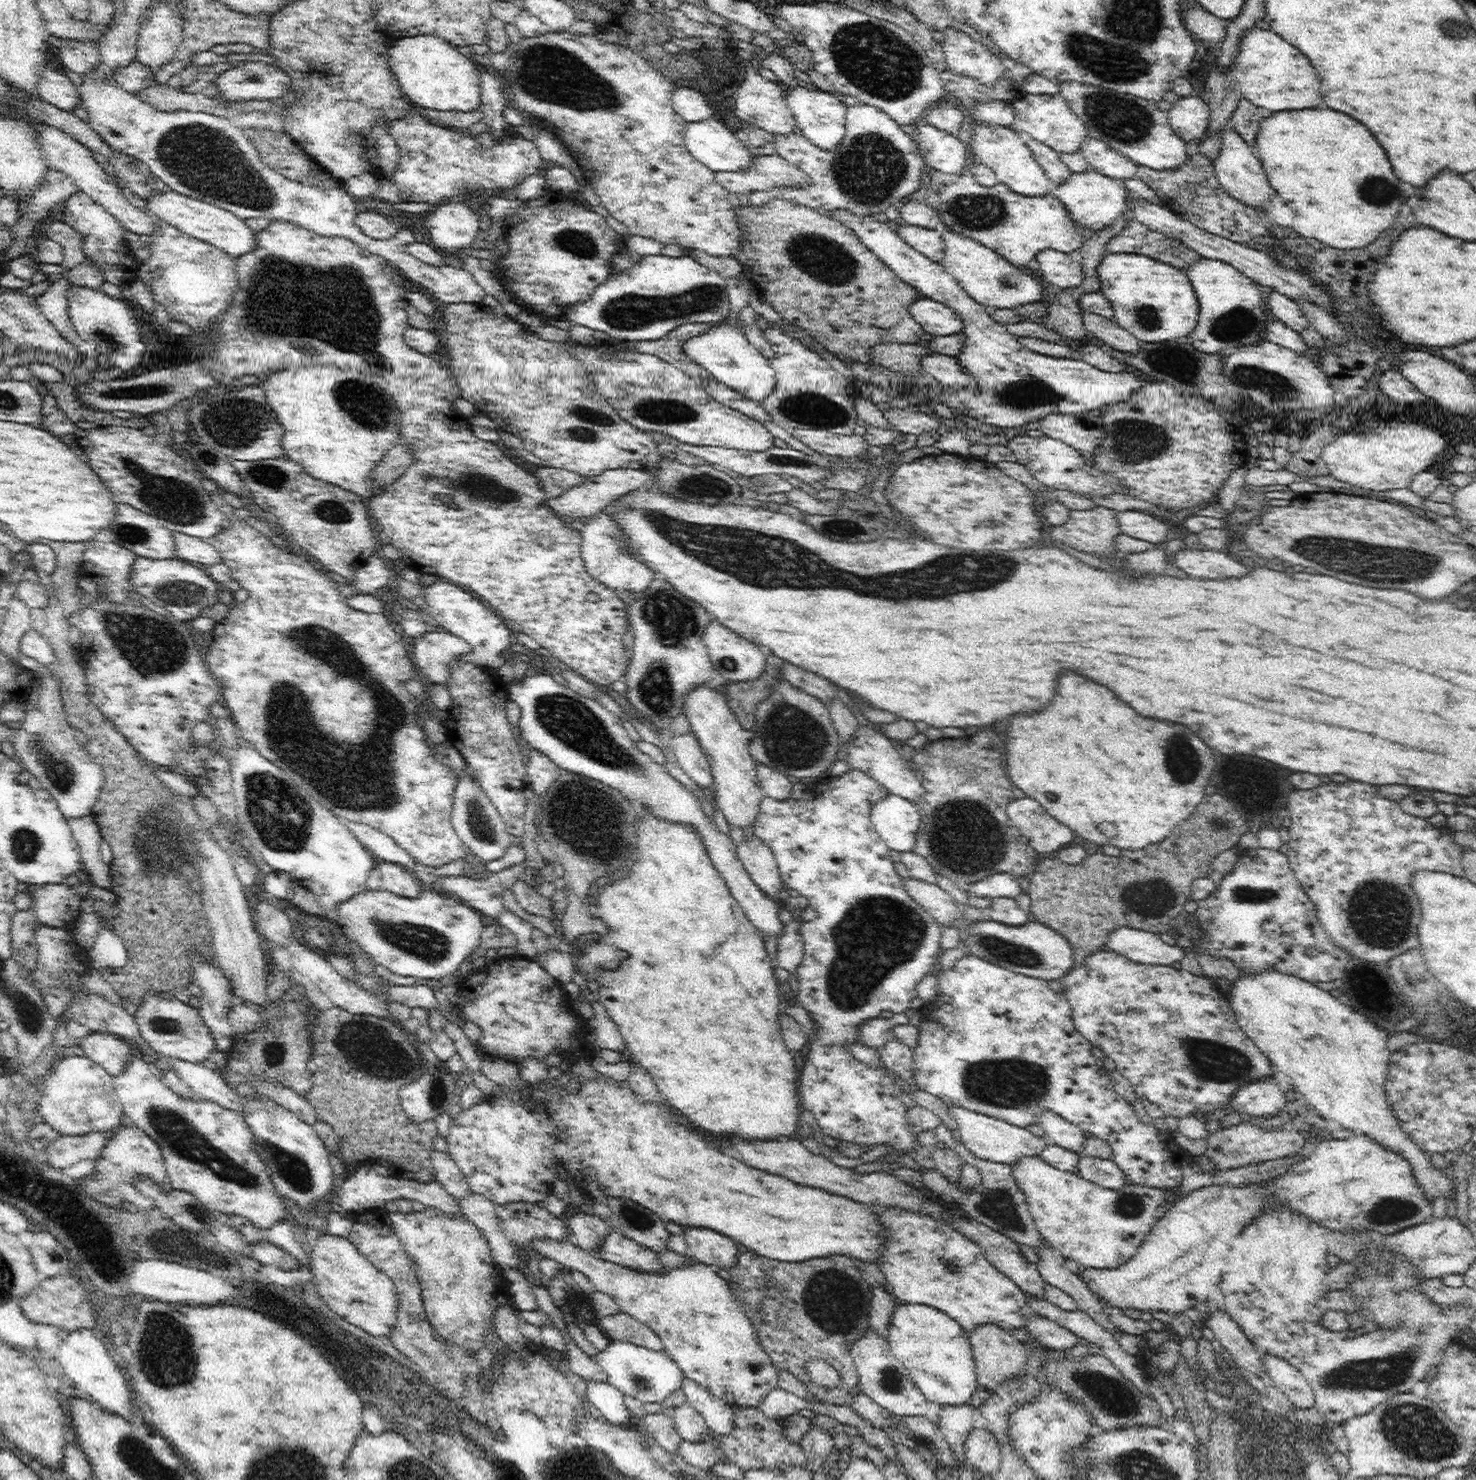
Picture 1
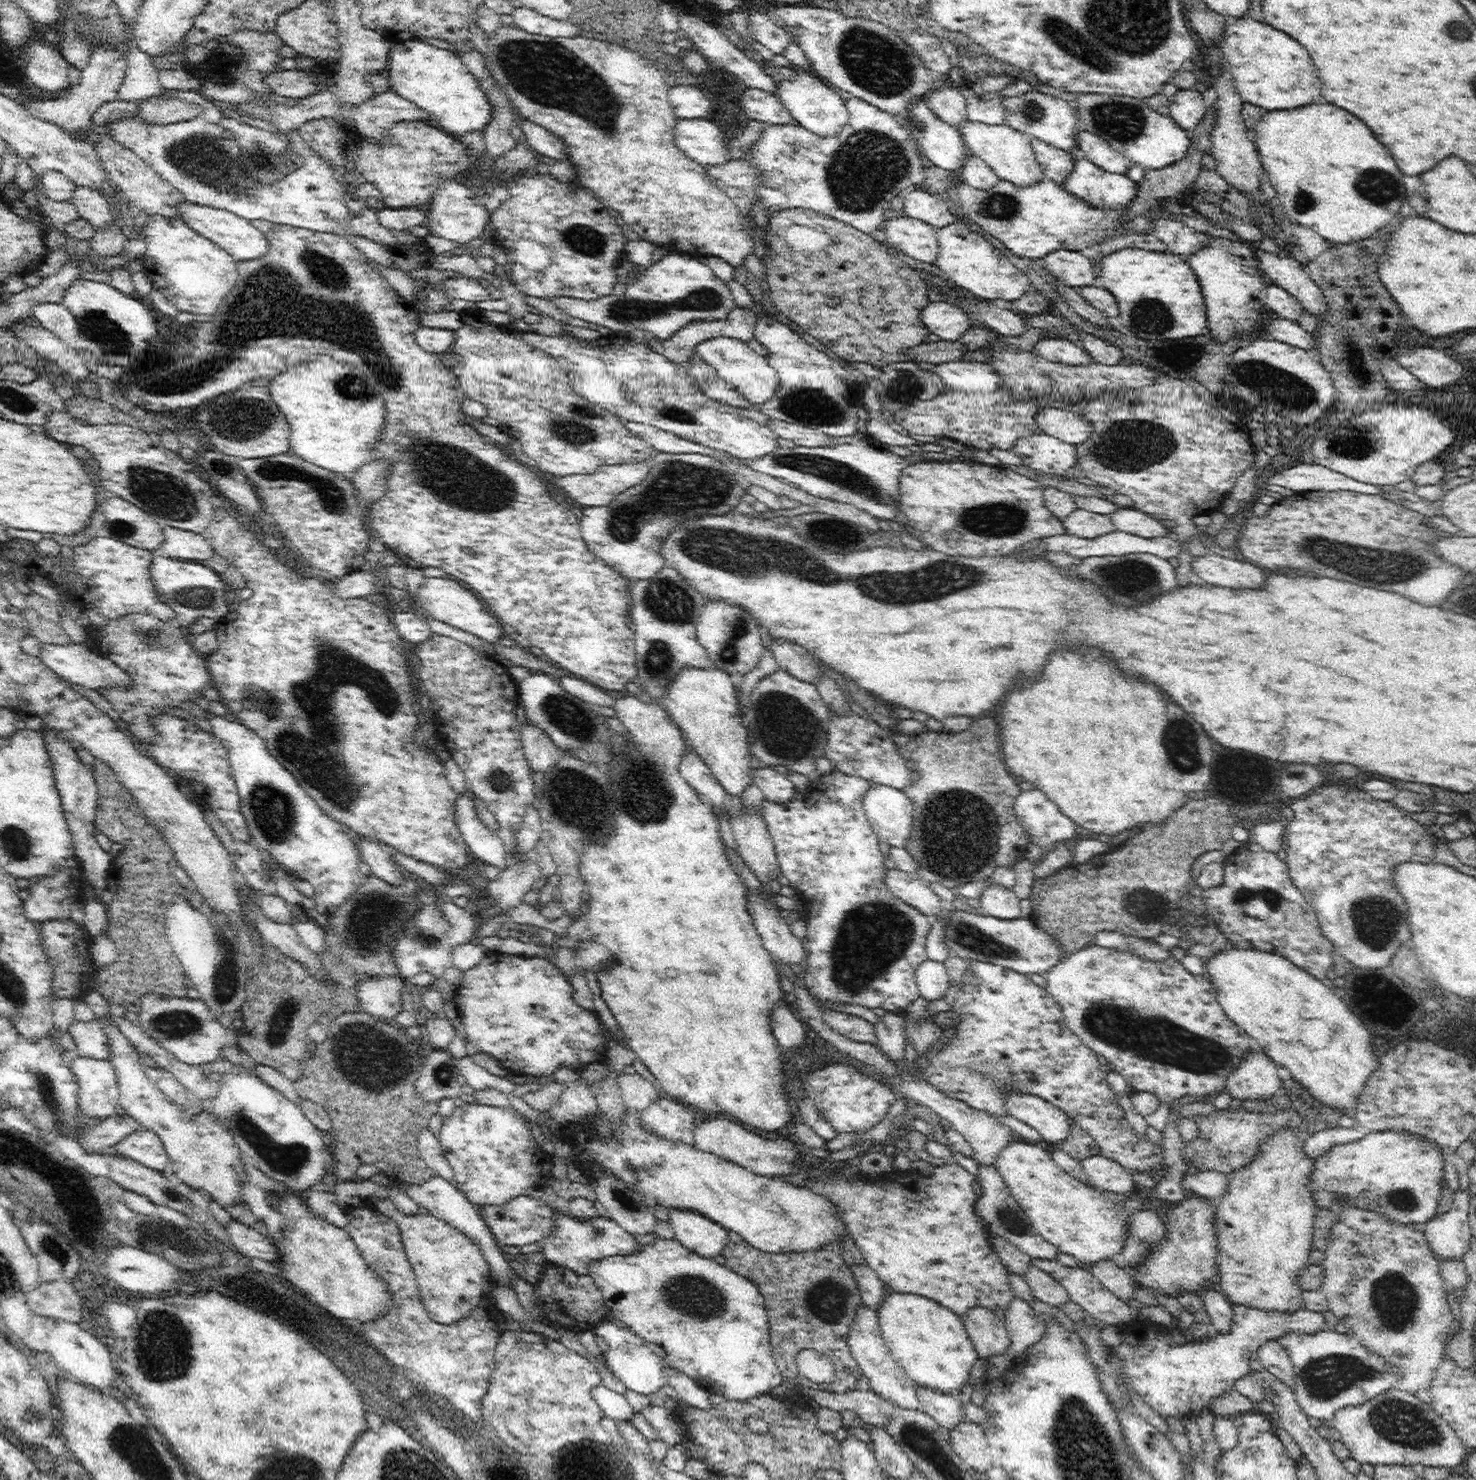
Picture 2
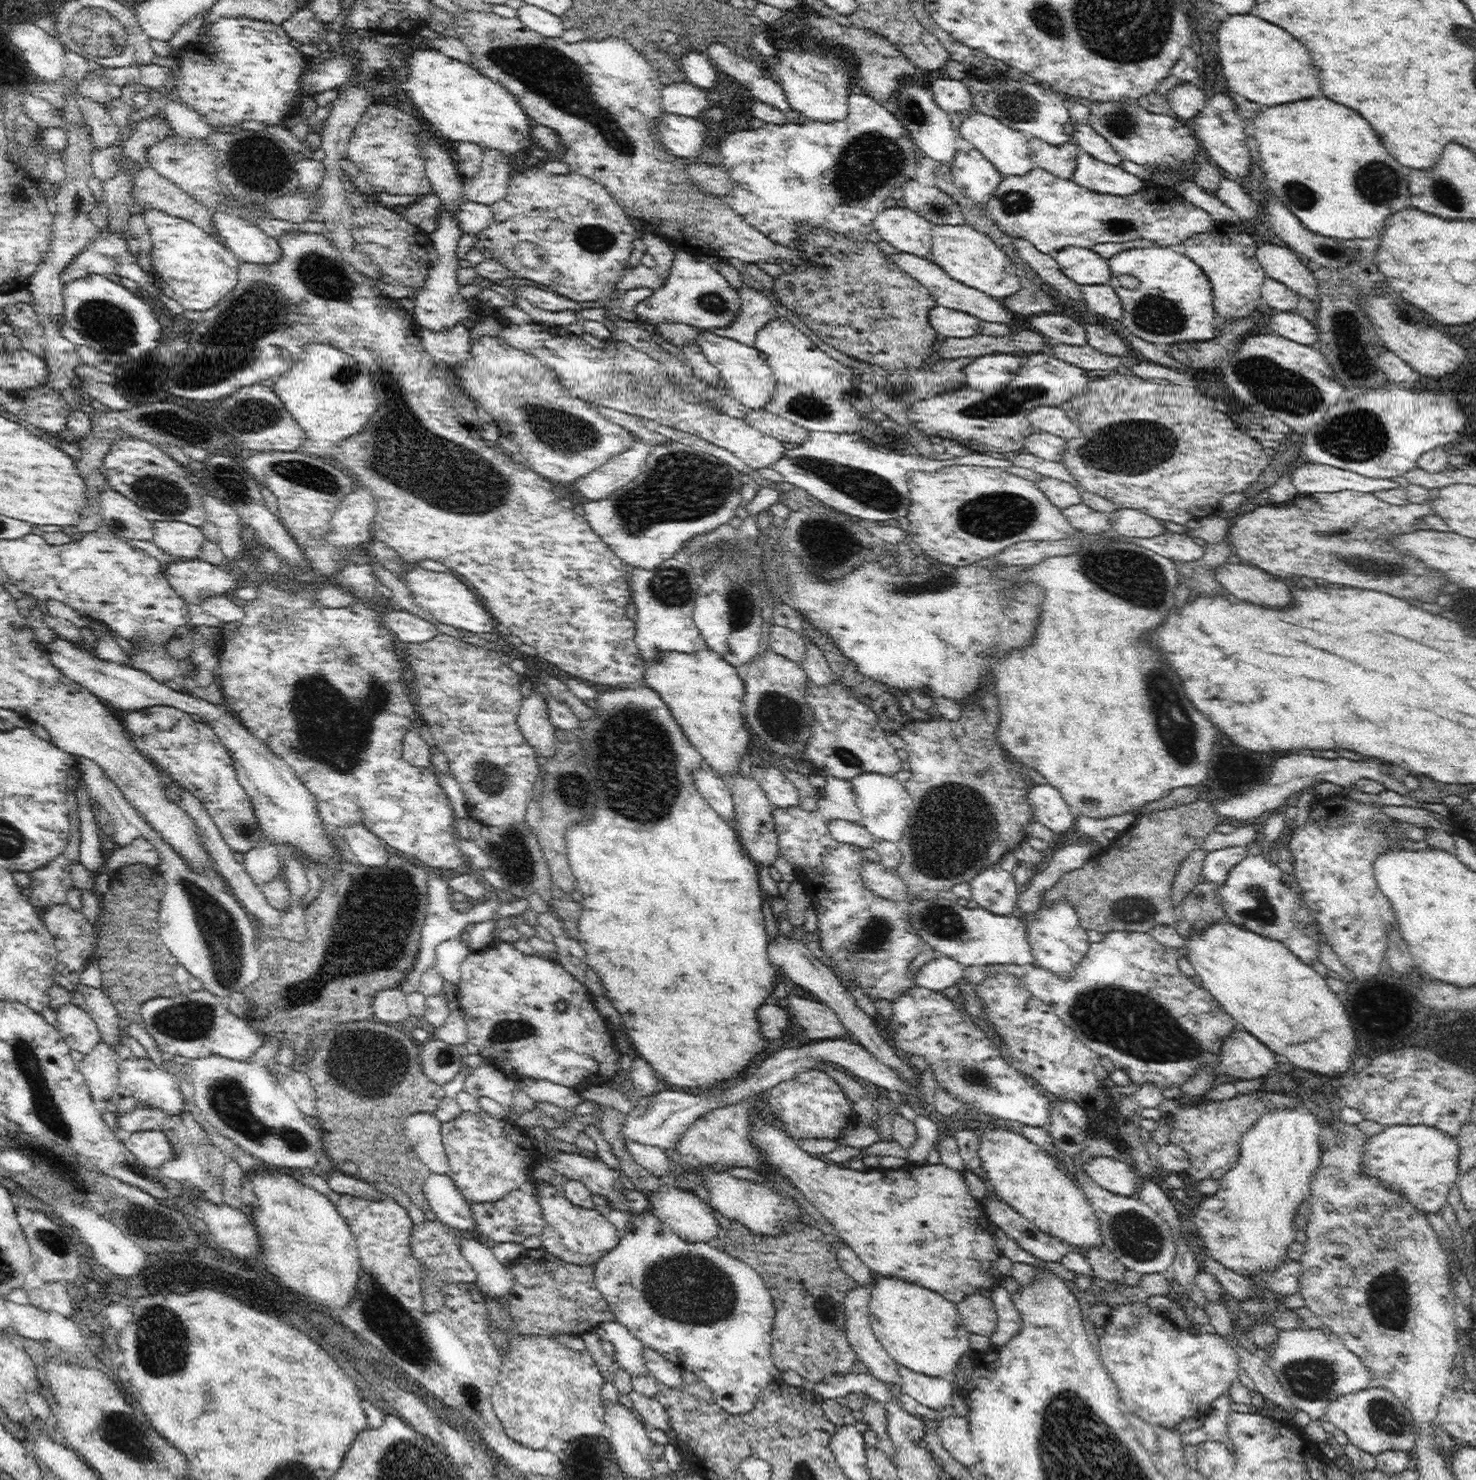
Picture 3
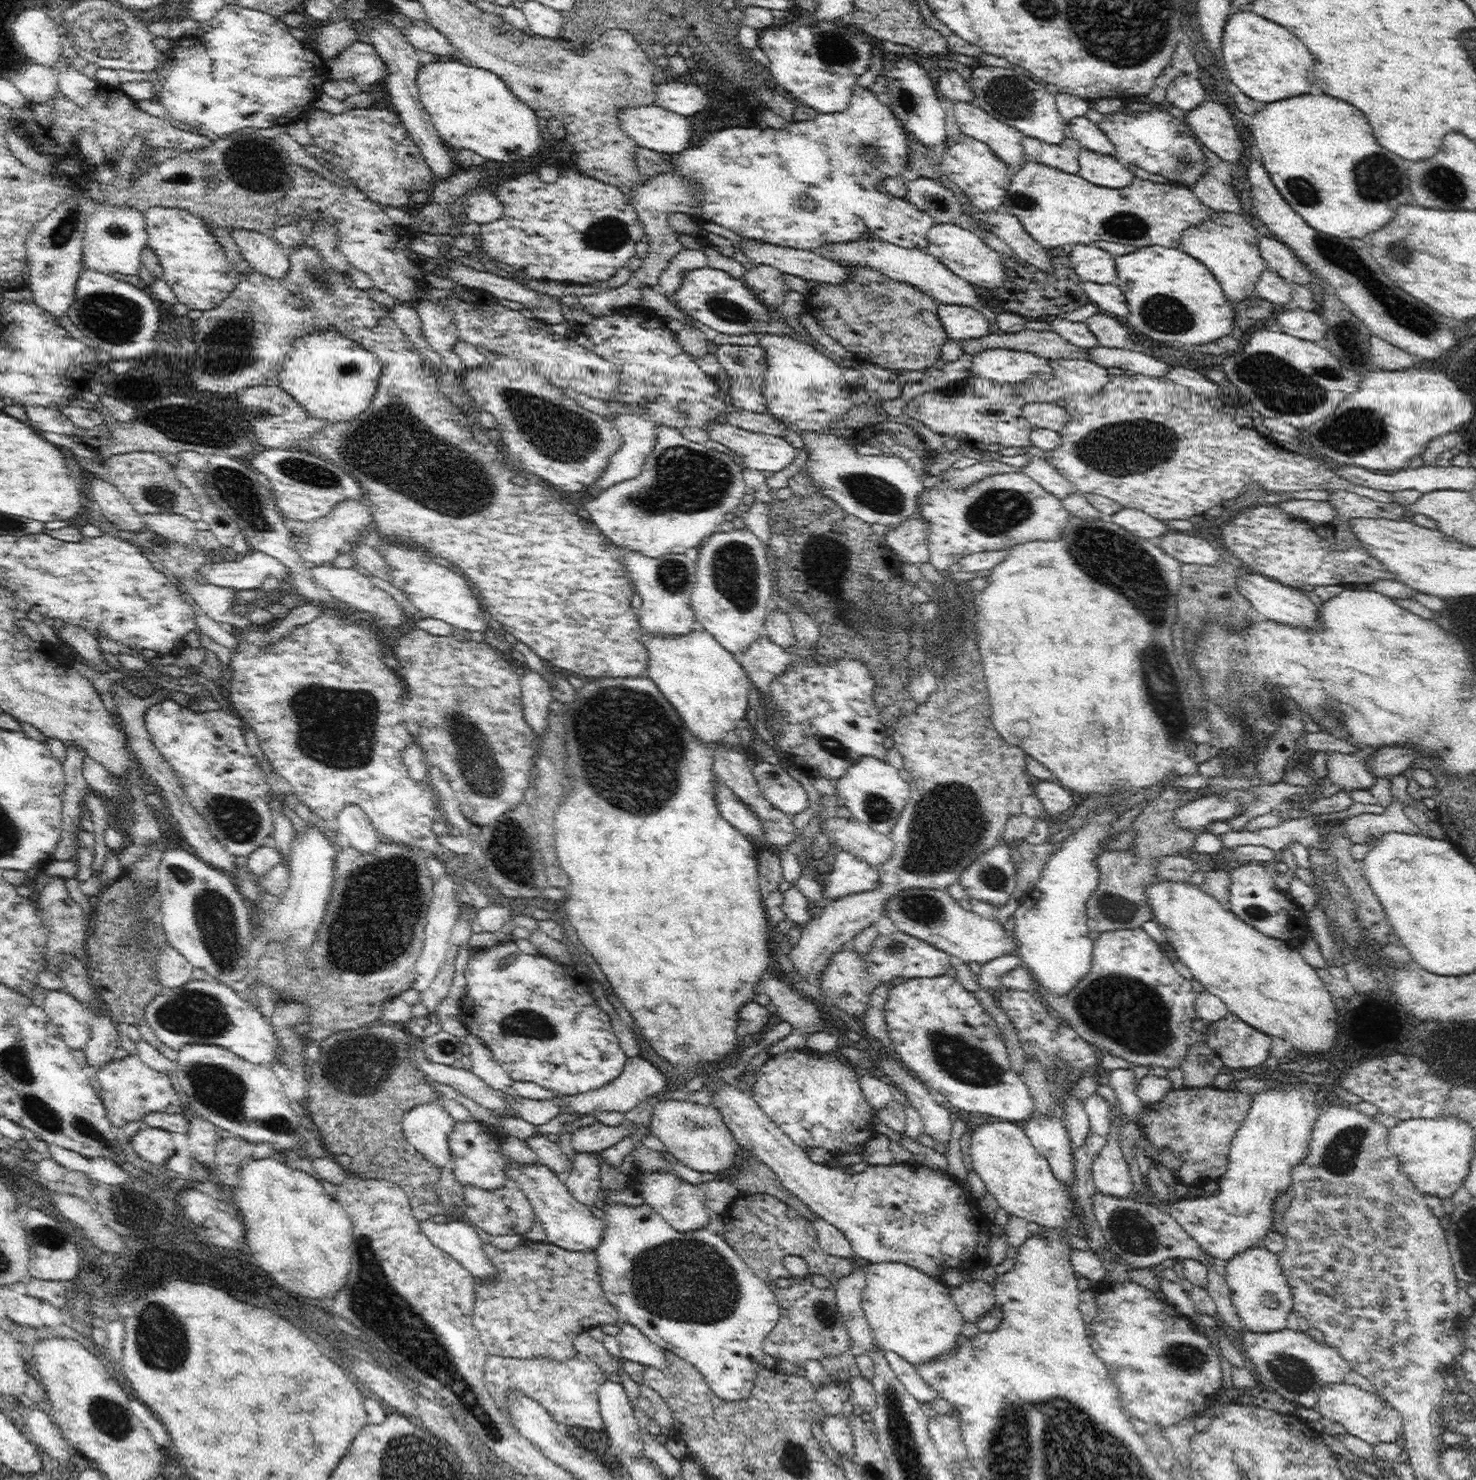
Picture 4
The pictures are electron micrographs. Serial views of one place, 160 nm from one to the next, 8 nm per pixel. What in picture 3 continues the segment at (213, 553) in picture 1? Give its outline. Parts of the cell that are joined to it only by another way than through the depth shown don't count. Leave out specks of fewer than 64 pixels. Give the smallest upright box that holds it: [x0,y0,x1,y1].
[153,521,207,559]

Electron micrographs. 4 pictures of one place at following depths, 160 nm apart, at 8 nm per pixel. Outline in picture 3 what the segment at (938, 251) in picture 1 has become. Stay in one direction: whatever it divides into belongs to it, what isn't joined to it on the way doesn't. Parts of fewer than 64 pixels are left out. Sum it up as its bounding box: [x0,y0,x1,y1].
[875,206,933,259]

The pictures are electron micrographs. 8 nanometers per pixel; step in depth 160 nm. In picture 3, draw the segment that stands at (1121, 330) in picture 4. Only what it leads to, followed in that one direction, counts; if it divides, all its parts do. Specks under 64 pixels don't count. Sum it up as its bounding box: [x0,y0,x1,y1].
[1085,324,1129,357]

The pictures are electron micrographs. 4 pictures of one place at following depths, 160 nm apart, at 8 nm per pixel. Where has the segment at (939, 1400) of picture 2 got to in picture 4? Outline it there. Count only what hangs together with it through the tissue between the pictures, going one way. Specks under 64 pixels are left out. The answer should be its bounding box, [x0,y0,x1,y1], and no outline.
[885,1352,940,1405]

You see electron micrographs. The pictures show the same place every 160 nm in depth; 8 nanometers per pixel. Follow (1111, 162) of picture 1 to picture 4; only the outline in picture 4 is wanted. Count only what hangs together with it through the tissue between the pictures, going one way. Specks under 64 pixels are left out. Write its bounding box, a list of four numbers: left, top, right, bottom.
[1068,116,1115,157]

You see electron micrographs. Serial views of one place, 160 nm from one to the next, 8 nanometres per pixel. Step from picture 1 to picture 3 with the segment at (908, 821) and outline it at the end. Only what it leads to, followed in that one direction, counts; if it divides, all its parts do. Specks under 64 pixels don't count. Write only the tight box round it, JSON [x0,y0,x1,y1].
[853,774,914,843]

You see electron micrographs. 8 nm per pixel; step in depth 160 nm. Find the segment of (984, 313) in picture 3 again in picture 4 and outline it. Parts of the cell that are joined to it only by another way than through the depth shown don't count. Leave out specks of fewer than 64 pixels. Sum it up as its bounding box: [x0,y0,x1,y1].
[820,237,986,310]

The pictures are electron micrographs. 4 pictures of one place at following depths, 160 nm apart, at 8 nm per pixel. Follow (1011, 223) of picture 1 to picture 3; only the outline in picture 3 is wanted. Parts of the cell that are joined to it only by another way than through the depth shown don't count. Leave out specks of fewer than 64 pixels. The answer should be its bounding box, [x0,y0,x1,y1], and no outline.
[979,168,1217,254]

